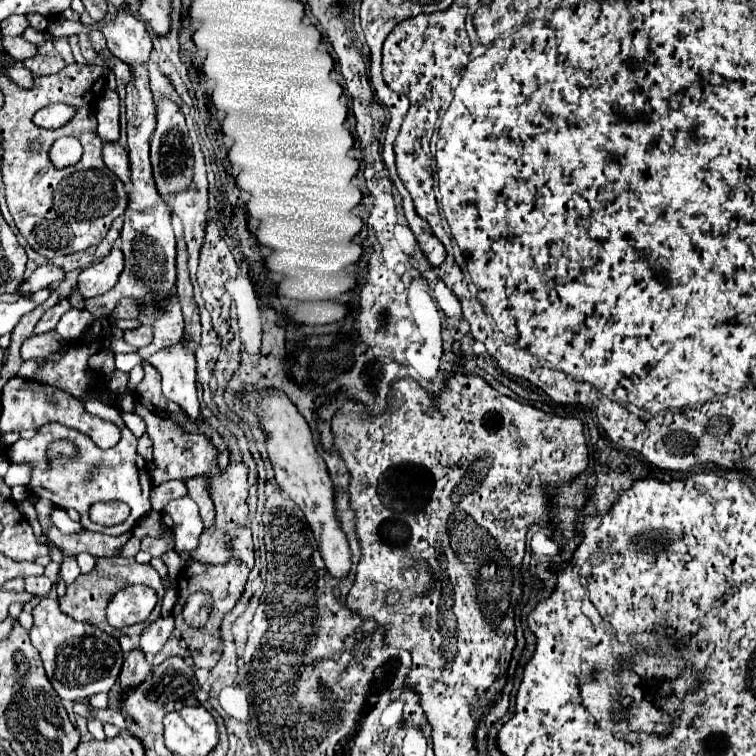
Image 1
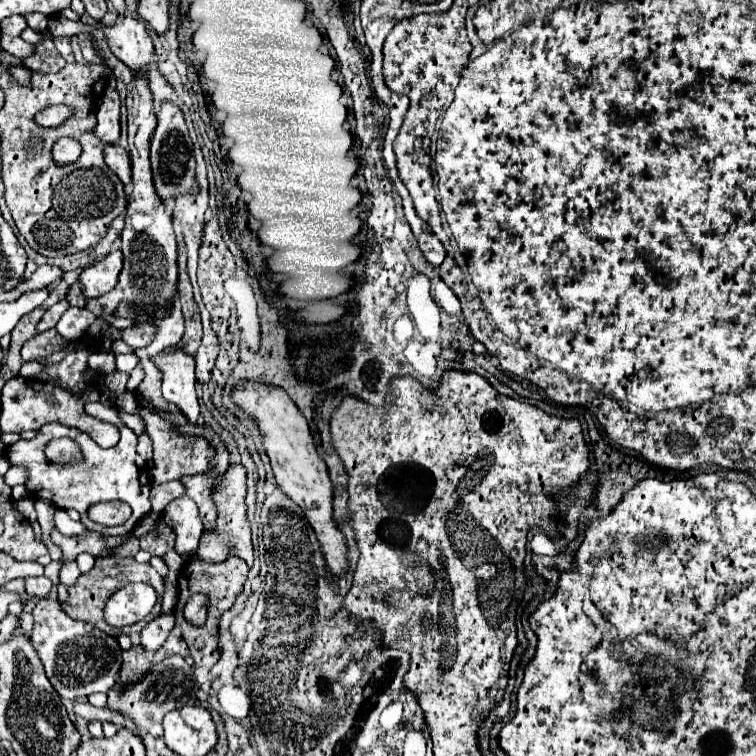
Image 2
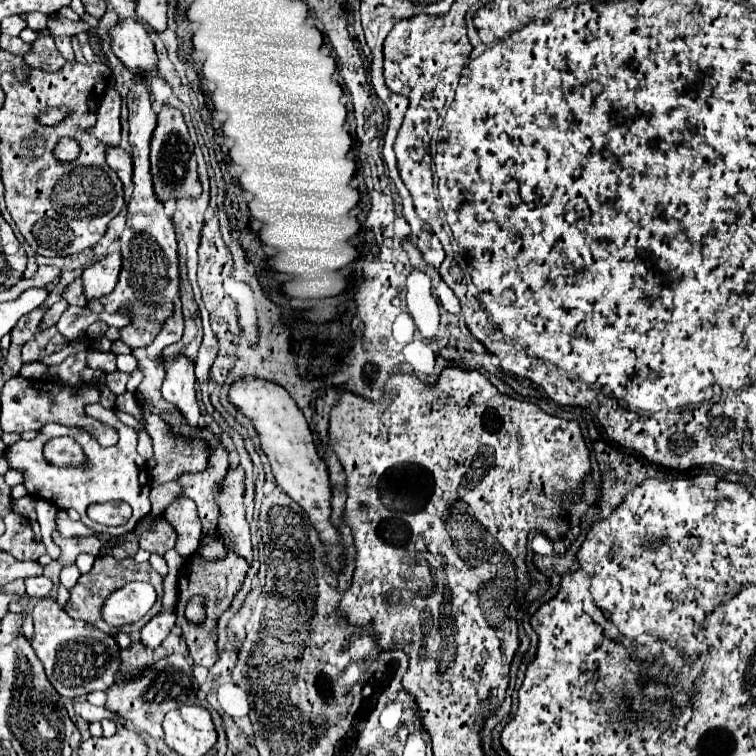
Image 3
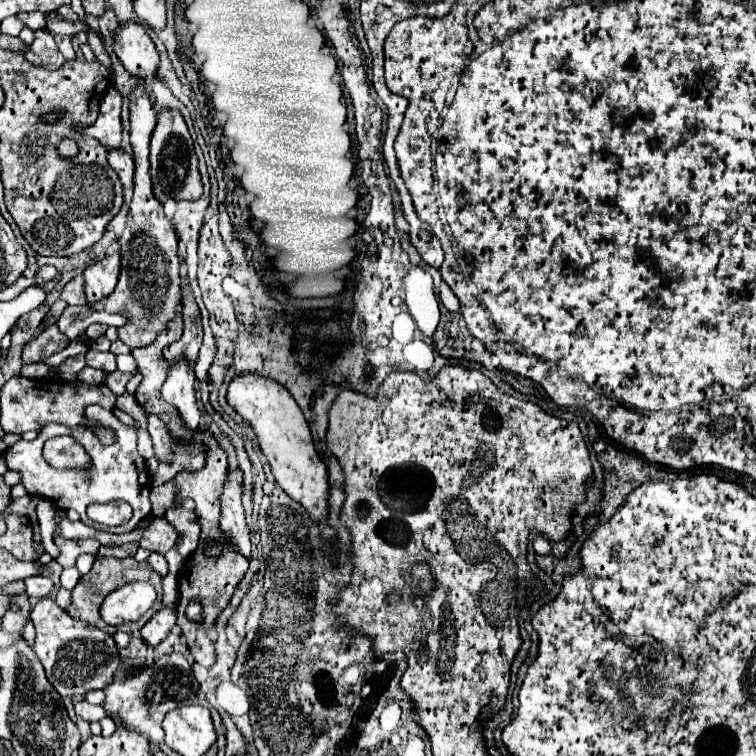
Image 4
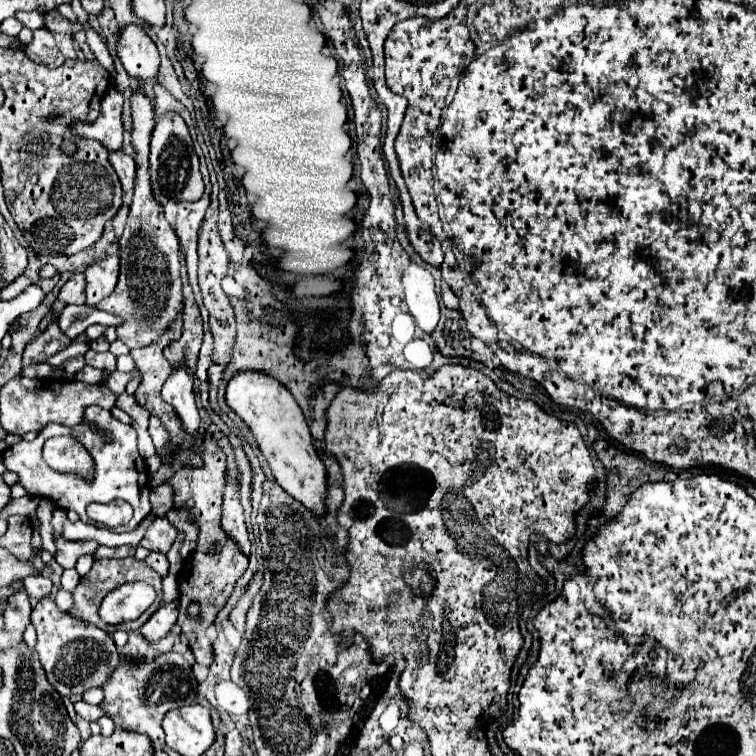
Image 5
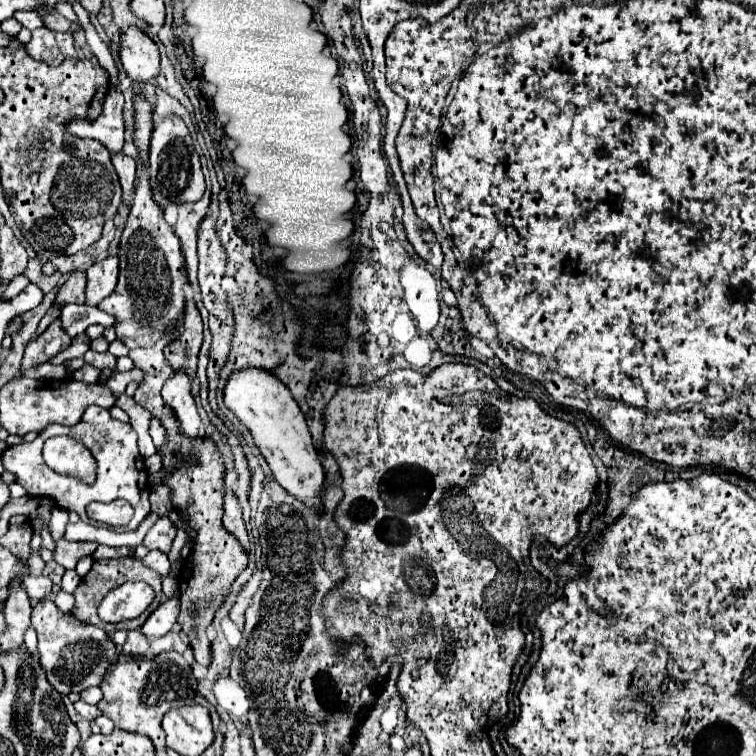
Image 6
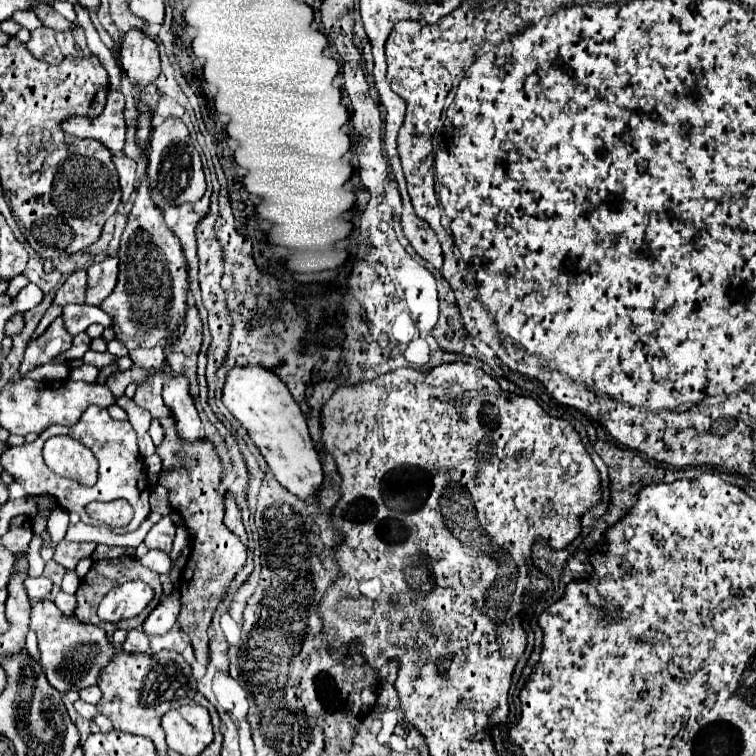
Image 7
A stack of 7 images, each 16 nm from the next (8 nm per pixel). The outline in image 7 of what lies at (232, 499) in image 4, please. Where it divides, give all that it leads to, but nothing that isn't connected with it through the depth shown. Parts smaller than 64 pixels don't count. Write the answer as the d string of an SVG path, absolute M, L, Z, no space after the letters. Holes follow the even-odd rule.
M226 496L226 516L224 516L224 522L228 524L228 528L232 528L232 532L236 532L244 540L244 544L248 542L246 540L246 530L242 526L242 518L240 518L240 508L236 506L236 502L230 496Z

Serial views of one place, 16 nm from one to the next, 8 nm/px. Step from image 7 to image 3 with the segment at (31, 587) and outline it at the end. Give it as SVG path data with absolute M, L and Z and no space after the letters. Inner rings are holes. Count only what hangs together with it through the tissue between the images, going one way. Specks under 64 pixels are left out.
M36 576L36 578L26 578L26 594L30 598L44 598L52 590L52 580L46 576Z

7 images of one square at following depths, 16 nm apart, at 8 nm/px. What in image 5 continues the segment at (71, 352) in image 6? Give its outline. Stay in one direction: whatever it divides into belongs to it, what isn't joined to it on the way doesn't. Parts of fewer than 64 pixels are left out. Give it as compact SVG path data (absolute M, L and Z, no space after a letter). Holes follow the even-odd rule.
M85 334L78 336L72 340L70 346L64 350L58 352L54 356L48 358L46 363L53 366L60 366L67 359L75 358L84 355L90 348L90 340Z

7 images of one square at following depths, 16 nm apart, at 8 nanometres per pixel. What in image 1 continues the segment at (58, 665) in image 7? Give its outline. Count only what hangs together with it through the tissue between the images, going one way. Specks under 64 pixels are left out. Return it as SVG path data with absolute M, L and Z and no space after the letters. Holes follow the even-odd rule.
M42 598L32 612L34 626L30 632L32 646L40 652L46 676L60 698L84 700L96 692L108 692L118 680L122 668L122 650L118 640L92 624L76 622L62 614L58 601Z

